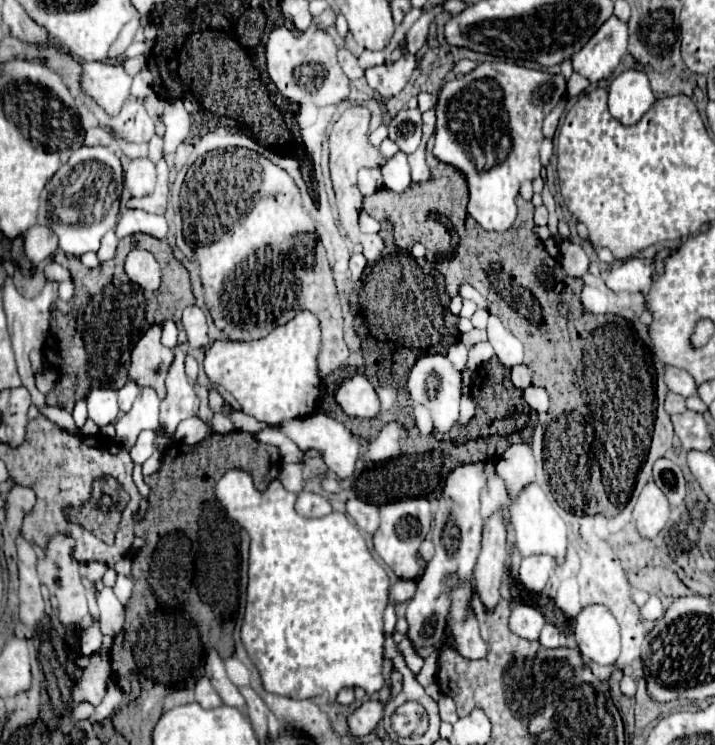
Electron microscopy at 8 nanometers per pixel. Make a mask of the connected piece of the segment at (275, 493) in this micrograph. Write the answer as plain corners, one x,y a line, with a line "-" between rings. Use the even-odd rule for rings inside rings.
227,471
221,481
215,487
215,495
219,499
219,503
223,505
223,509
227,511
227,515
237,521
251,537
251,551
249,551
249,587
247,587
247,607
245,607
245,621
241,627
241,639
243,639
243,647
249,655
249,659
255,663
259,675
261,675
261,685
265,691
269,693
277,693
283,697
293,697
293,699
311,699
311,697
319,697
323,693
329,695
329,703
335,703
337,693
343,687
361,687
365,689
367,695
377,693
383,685
383,611
389,605
389,577
383,569
383,565
375,559
375,555
367,549
367,543
363,539
363,535
359,533
359,529
347,519
345,513
333,511
325,517
319,519
307,519
301,517
299,513
295,513
295,495
289,493
285,487
281,487
279,479
271,481
269,487
265,491
257,491
253,485
253,479
247,471

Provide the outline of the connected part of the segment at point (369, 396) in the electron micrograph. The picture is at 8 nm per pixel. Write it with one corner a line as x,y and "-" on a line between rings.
355,375
337,387
335,399
347,415
375,417
379,413
379,397
363,375

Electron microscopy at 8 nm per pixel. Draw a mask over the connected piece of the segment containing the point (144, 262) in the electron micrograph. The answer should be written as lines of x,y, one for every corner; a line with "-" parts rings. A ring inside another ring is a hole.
131,251
125,261
125,273
137,285
147,291
155,291
161,283
159,263
149,251

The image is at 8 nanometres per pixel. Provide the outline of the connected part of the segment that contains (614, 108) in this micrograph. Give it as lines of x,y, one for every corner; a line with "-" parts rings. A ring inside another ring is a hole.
629,69
611,81
609,111
623,125
635,125
653,103
655,95
643,71

